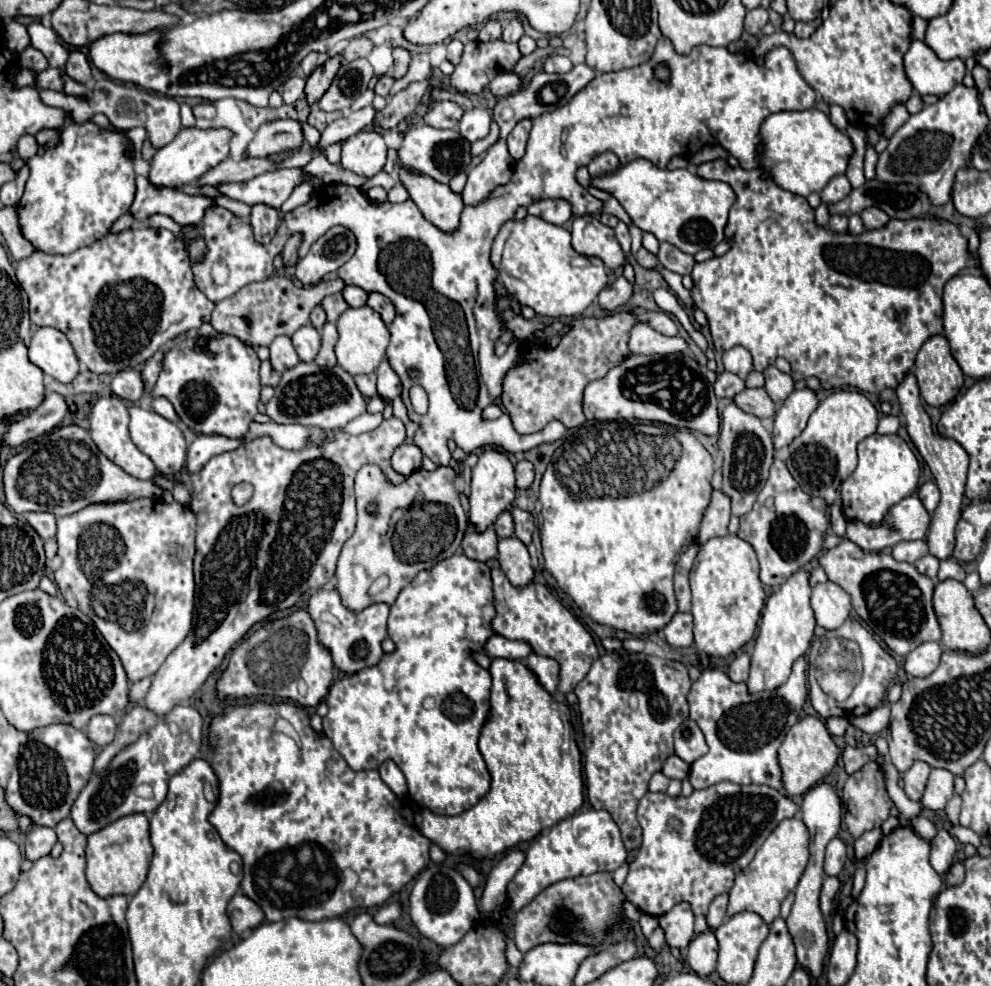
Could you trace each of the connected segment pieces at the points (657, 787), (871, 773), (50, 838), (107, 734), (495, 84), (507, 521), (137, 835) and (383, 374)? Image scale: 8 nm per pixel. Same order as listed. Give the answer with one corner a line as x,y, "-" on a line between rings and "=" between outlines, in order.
661,772
653,774
653,778
651,778
651,782
649,782
649,790
651,790
651,792
665,792
667,786
669,786
669,778
667,778
667,776
663,776
=
869,762
861,770
851,774
847,778
845,786
843,786
841,802
843,802
843,810
845,810
843,818
845,818
845,824
847,824
853,838
859,838
867,830
879,828
889,818
889,810
893,806
893,802
891,802
891,798
889,798
889,794
885,790
883,770
875,762
=
37,826
33,828
27,838
25,838
25,856
27,860
35,862
43,856
47,856
51,852
51,848
57,842
57,834
53,828
45,828
45,826
=
101,714
93,716
87,726
89,740
95,742
97,746
107,746
115,738
115,732
117,732
117,724
111,716
101,716
=
505,72
505,74
499,74
491,84
489,84
489,90
495,94
495,96
509,96
513,92
517,92
523,84
523,76
515,74
515,72
=
505,510
499,514
499,518
495,520
495,532
499,538
509,538
513,536
513,518
511,514
=
137,812
121,816
115,824
107,824
99,832
93,832
87,842
87,882
97,896
127,894
133,896
147,878
147,870
153,858
153,846
149,840
149,820
=
383,360
377,368
377,392
385,402
391,402
393,398
397,398
401,394
401,382
399,376
391,370
389,362

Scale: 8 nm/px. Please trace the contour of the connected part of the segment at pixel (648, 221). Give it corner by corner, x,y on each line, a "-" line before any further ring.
643,158
629,162
629,164
621,166
619,170
615,170
615,172
611,172
607,176
593,178
593,186
611,192
621,202
621,206
631,216
631,220
643,232
655,234
655,238
659,242
669,242
669,244
677,246
681,252
685,252
685,254
697,254
699,250
705,250
705,248
713,250
725,238
725,226
727,226
729,208
735,202
735,192
725,182
705,180
705,178
697,176
691,170
663,170
663,168
657,168
655,164
651,164
649,160
643,160

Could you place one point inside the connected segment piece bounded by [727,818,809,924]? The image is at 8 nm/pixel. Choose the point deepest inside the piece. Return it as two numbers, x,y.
762,886

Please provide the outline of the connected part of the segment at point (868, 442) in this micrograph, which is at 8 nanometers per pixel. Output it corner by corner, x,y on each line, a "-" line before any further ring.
897,434
867,436
857,444
857,454
859,454
859,464
855,472
841,484
843,514
847,522
859,520
867,526
879,526
883,524
891,506
895,506
899,500
911,496
917,490
921,476
919,462
909,444

